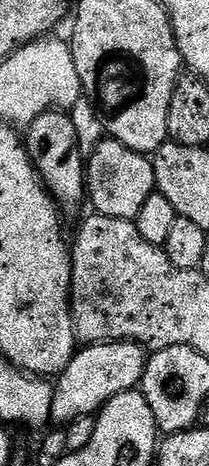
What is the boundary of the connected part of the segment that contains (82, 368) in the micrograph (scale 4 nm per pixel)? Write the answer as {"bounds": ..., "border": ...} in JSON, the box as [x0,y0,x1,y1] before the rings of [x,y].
{"bounds":[51,343,148,425],"border":[[[94,343],[84,345],[73,355],[70,365],[55,380],[51,422],[67,425],[83,415],[95,416],[101,407],[118,397],[118,393],[137,390],[148,363],[145,348],[138,343]]]}

